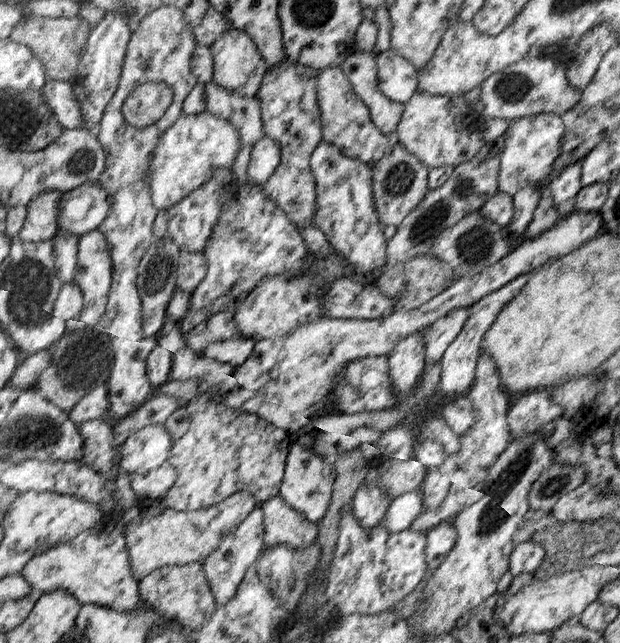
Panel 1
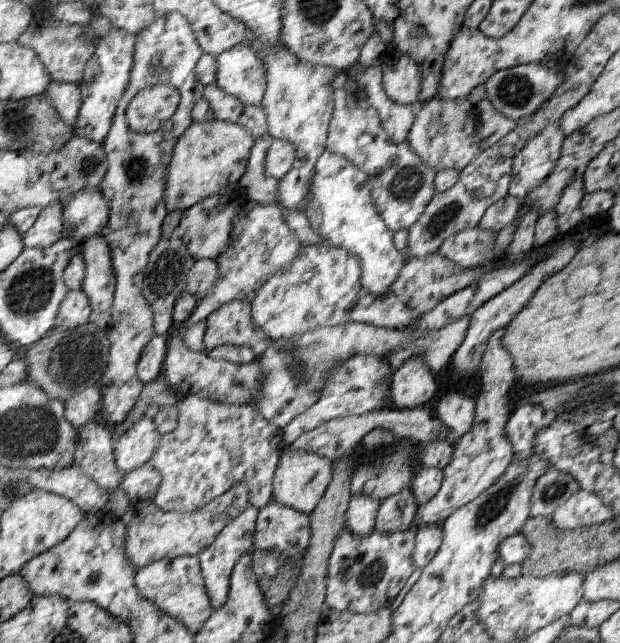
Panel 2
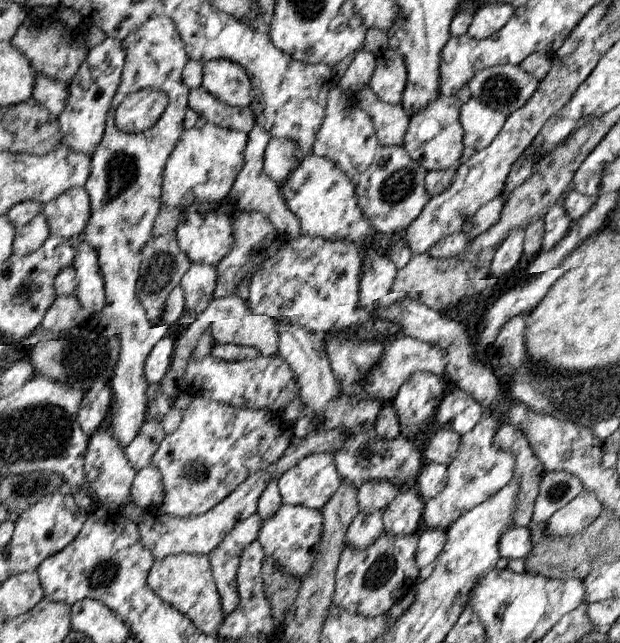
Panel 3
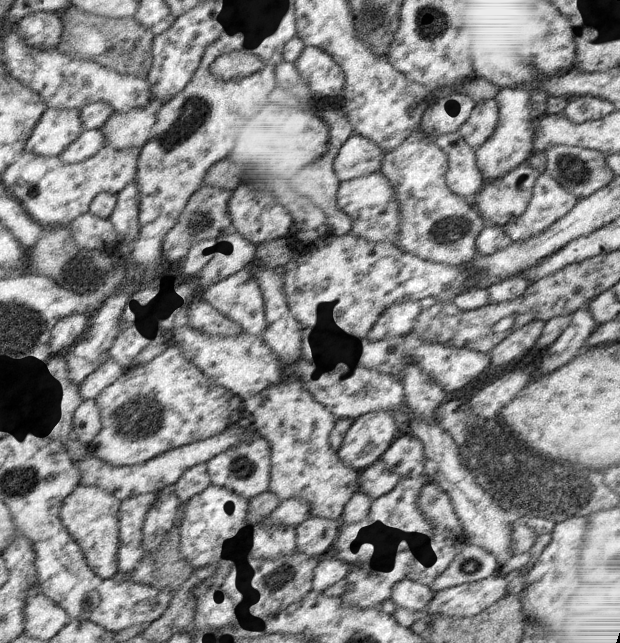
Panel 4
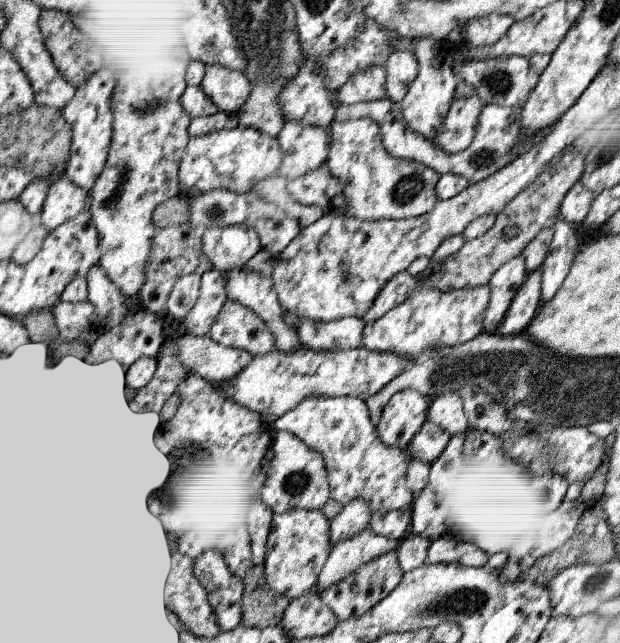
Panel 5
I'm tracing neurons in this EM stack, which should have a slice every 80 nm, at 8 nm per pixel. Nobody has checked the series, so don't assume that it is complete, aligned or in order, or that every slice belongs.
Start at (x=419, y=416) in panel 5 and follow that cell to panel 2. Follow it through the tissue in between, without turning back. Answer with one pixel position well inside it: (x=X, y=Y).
(x=414, y=384)

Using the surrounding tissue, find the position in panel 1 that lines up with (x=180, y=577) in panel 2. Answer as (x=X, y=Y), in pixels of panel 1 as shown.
(x=187, y=580)

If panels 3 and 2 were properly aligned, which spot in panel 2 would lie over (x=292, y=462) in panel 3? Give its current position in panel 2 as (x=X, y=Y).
(x=283, y=463)

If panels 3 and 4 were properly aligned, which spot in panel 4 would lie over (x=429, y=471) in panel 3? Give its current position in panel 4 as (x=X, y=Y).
(x=359, y=501)

